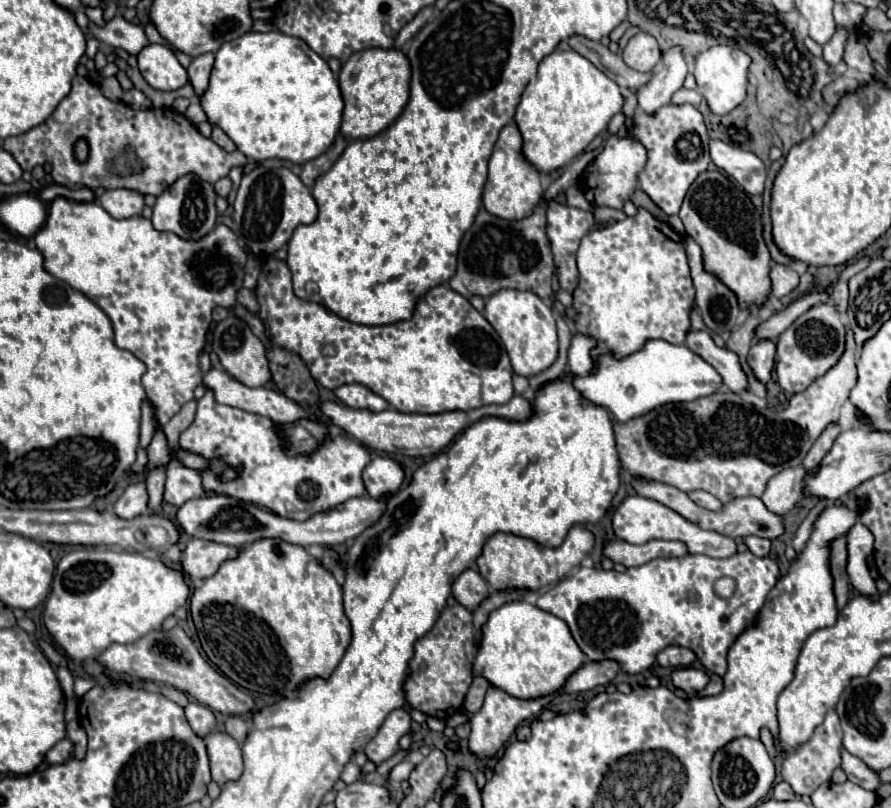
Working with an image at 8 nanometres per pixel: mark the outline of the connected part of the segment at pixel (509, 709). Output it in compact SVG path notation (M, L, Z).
M490 687L486 693L486 701L482 705L482 709L478 713L472 715L470 725L472 725L472 733L468 737L468 749L470 753L474 753L480 759L490 759L498 753L498 749L502 749L502 745L510 739L510 735L514 733L514 729L528 717L536 717L544 705L548 705L552 701L552 697L540 697L540 699L516 699L512 695L508 695L506 691L498 689L498 687Z

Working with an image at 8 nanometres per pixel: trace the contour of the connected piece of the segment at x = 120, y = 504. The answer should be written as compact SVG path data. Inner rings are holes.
M144 483L130 485L124 491L124 495L112 505L112 511L120 519L134 519L138 515L146 515L148 513L148 495L146 495Z

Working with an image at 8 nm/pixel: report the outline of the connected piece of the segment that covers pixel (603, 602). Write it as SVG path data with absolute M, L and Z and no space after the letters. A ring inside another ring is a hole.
M750 551L736 553L728 559L712 559L706 555L652 559L640 567L630 567L624 573L618 573L614 569L604 571L598 567L580 567L562 581L546 587L538 595L536 605L542 611L548 611L566 621L574 641L588 657L588 661L610 659L616 661L624 673L636 675L654 665L658 651L670 645L680 645L692 649L708 671L722 677L726 673L726 653L730 645L744 629L748 629L756 621L760 609L764 607L768 591L778 581L778 575L780 569L770 557L756 557ZM720 577L732 577L736 581L736 591L728 599L722 599L714 593L714 581Z

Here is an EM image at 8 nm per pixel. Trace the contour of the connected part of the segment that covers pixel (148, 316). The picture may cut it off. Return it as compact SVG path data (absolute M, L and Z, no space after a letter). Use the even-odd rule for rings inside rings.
M58 197L50 203L48 219L34 235L34 243L44 257L44 269L94 301L114 325L114 343L134 353L146 365L142 385L156 409L160 427L164 427L184 403L194 399L194 389L202 383L198 357L212 323L212 309L218 305L226 309L236 305L236 293L238 287L242 287L246 263L246 253L238 245L236 235L226 225L216 225L204 239L186 241L174 233L156 231L142 215L114 219L94 201L74 203Z

